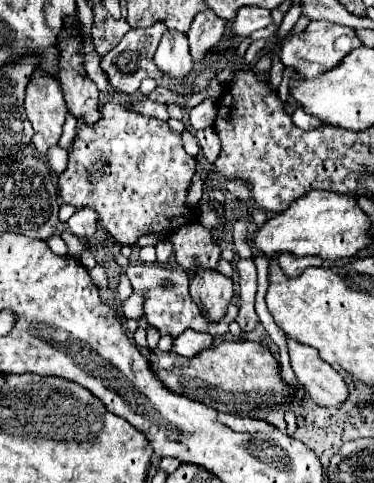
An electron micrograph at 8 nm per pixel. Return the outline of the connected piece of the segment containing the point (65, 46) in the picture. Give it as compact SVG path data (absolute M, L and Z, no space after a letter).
M62 33L60 51L58 81L62 85L68 111L74 117L84 119L84 123L94 125L100 119L100 91L84 71L84 59L78 55L78 39L70 37L70 33Z

